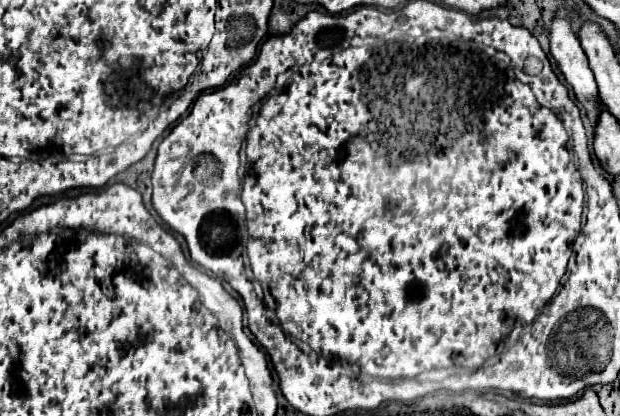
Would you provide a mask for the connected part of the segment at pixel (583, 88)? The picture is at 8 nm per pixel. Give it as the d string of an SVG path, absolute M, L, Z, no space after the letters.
M555 16L551 20L549 44L551 44L551 56L557 60L559 70L563 72L565 80L575 90L577 100L585 106L587 116L591 124L595 126L597 110L599 110L597 82L587 64L587 56L579 44L579 38L567 18Z

